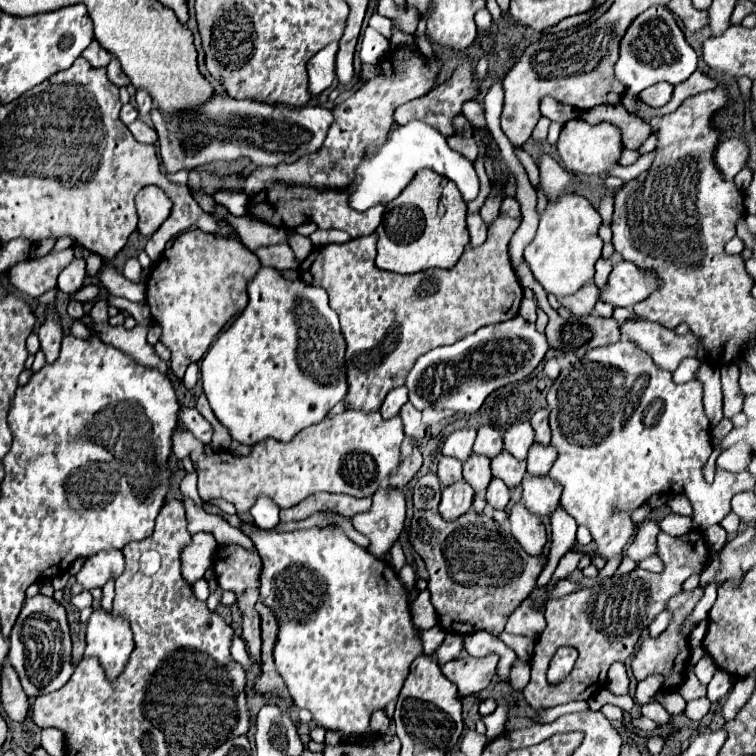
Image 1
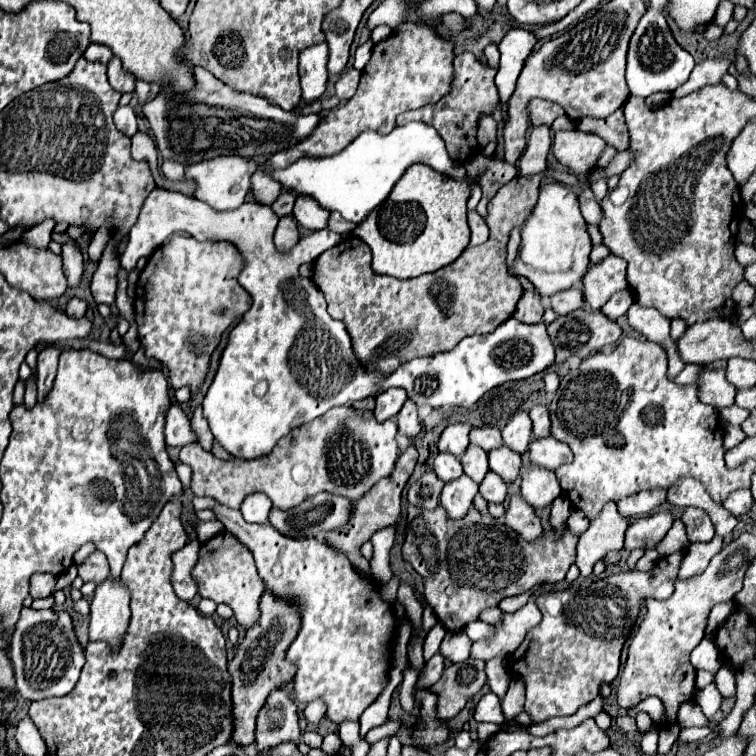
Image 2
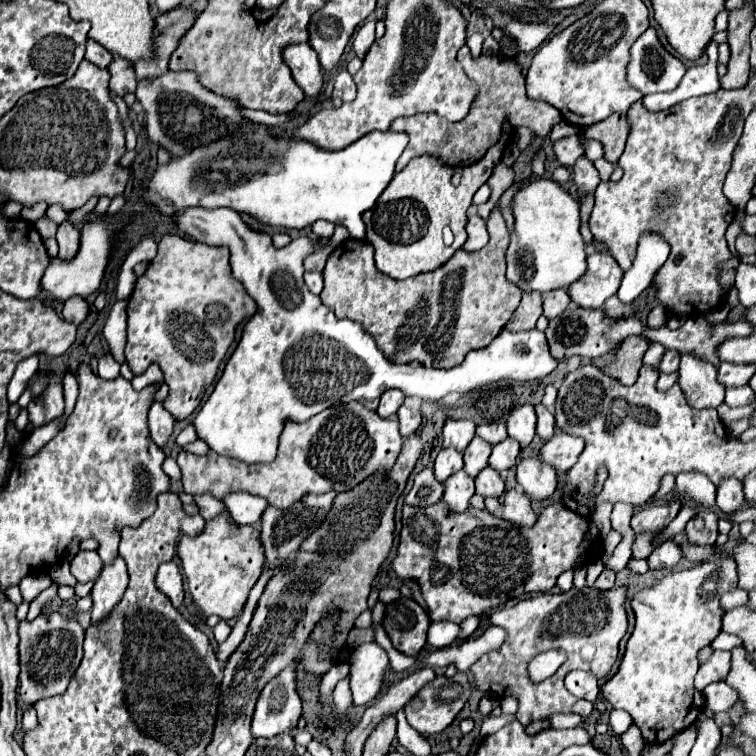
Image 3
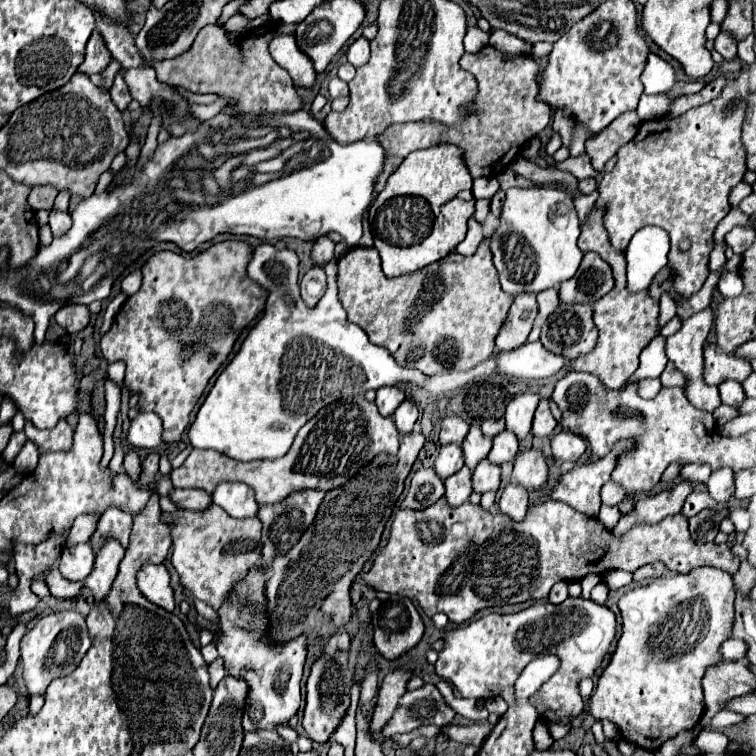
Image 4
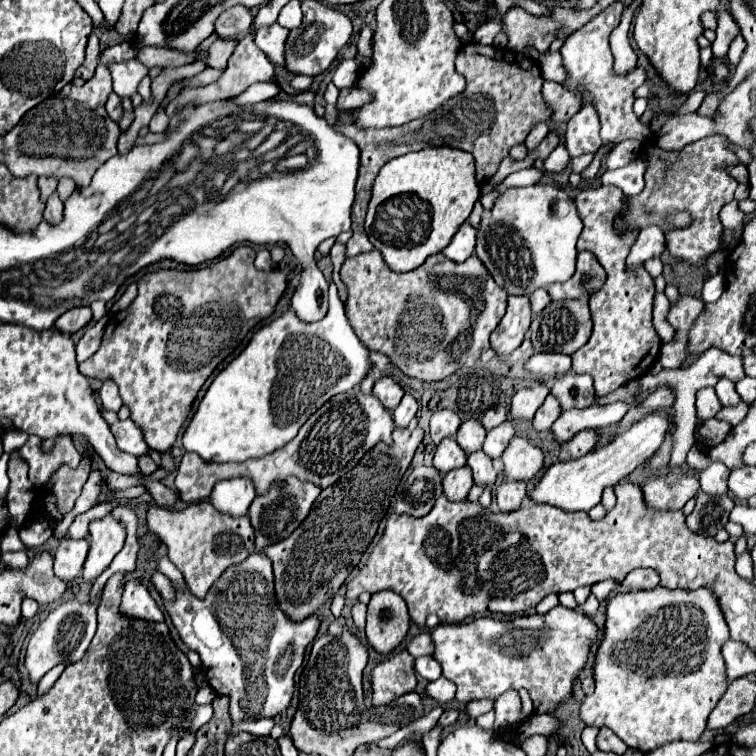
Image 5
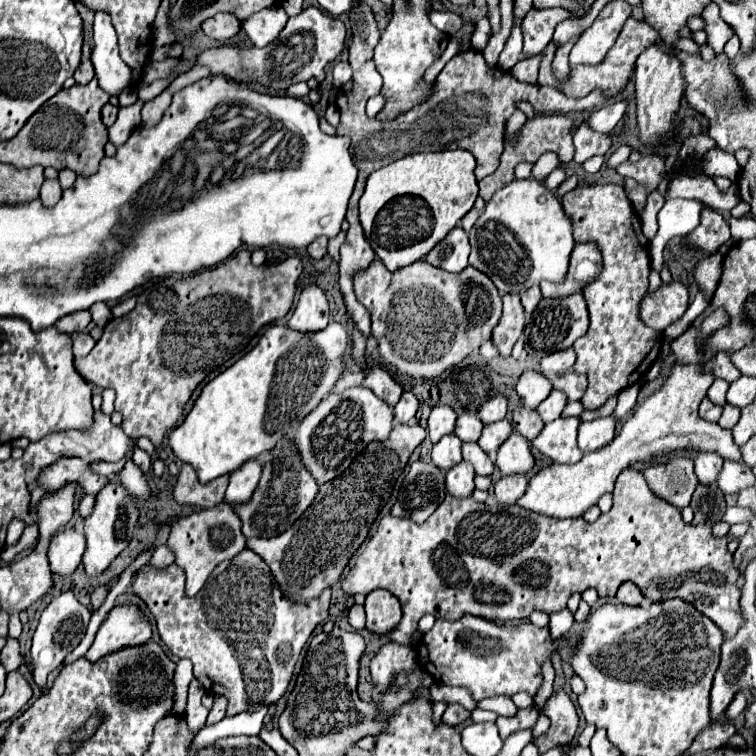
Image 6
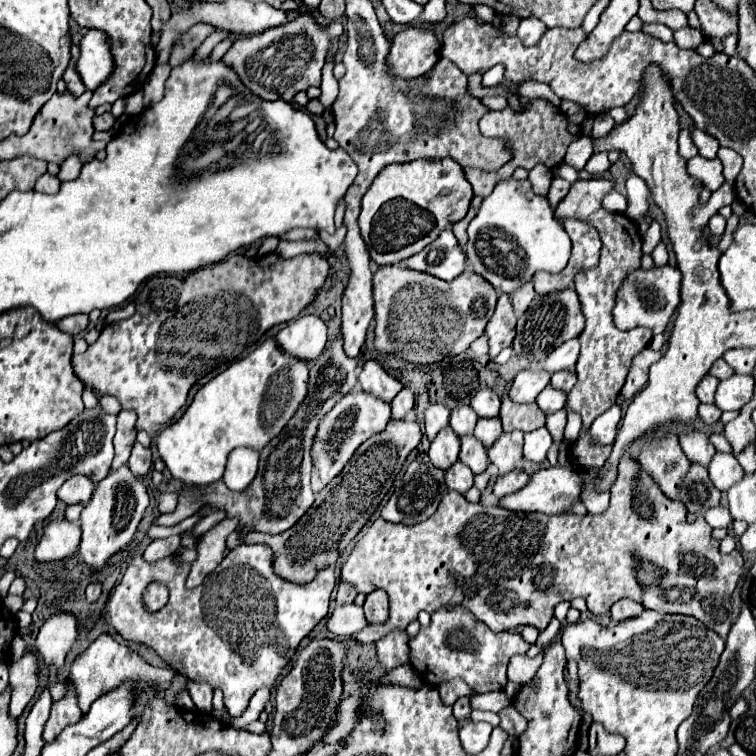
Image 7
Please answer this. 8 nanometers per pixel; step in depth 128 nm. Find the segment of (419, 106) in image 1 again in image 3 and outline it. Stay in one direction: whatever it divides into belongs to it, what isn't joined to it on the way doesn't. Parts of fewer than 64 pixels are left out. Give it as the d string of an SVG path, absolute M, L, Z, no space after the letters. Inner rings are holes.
M462 46L458 52L458 62L468 74L470 80L478 84L478 96L474 98L468 116L462 122L446 122L440 114L436 112L420 112L410 118L398 118L392 122L392 130L408 130L410 132L410 144L404 150L402 158L396 164L396 172L400 172L412 158L418 156L432 156L448 166L462 166L462 164L472 164L480 160L486 150L498 140L502 132L502 120L510 118L512 126L528 126L536 136L544 138L550 134L552 126L562 120L562 114L546 104L546 102L536 102L526 96L524 90L524 74L520 72L520 64L514 60L506 60L504 56L480 56L474 60L470 56L468 46Z

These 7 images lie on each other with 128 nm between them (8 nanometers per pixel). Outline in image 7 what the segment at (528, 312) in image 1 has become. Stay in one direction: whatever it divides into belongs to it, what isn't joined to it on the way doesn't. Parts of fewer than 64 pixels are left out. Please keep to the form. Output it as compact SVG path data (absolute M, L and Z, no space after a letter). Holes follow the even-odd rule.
M508 294L498 296L498 306L486 326L486 336L490 340L490 356L498 356L500 350L512 344L516 336L516 314Z

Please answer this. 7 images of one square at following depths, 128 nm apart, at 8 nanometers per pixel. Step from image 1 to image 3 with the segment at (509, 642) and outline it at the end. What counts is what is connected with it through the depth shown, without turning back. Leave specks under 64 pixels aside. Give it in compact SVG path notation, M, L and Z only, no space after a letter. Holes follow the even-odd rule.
M432 622L428 630L428 644L432 648L446 648L460 636L460 626L454 622Z

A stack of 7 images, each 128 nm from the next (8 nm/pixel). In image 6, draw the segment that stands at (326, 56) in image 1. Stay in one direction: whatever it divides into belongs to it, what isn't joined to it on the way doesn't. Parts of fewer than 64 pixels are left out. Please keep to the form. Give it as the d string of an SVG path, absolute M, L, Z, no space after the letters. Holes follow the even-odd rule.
M272 6L272 8L264 8L260 12L256 12L256 16L250 16L248 20L242 22L242 28L246 30L248 38L252 40L252 44L256 48L264 48L268 46L286 26L286 12L282 6Z

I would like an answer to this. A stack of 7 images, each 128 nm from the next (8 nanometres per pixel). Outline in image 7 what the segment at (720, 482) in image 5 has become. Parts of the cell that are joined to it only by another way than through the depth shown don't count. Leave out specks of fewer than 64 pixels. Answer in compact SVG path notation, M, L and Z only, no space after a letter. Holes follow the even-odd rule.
M698 430L682 436L680 446L684 448L684 452L690 458L690 462L700 464L704 468L708 468L712 456L716 454L716 448L708 442L708 436L704 432L698 432Z

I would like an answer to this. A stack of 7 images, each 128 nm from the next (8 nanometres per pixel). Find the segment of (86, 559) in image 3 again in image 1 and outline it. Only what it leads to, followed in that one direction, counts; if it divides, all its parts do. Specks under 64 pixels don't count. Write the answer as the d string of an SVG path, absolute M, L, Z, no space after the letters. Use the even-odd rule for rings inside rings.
M120 550L98 552L90 556L82 570L76 574L76 582L84 586L84 590L102 588L108 580L116 580L124 572L124 554Z

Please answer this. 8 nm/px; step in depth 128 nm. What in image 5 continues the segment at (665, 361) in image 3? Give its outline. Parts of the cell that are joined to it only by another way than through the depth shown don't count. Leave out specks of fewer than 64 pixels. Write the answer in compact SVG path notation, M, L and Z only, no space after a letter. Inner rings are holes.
M708 348L694 364L686 366L686 368L678 368L678 370L662 370L660 374L652 376L646 374L640 378L642 390L654 390L658 386L672 386L676 392L676 448L672 452L670 458L670 470L678 470L684 462L686 462L686 454L688 450L694 446L694 432L696 432L696 393L704 386L714 386L722 376L738 382L746 376L744 366L742 366L742 356L730 356L728 352L720 350L720 348Z

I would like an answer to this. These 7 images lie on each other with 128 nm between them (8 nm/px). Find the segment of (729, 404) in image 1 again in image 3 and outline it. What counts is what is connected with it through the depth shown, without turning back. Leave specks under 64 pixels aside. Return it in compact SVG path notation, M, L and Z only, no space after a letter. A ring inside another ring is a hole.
M682 354L678 384L692 408L718 408L724 402L726 386L718 382L718 370L692 354Z

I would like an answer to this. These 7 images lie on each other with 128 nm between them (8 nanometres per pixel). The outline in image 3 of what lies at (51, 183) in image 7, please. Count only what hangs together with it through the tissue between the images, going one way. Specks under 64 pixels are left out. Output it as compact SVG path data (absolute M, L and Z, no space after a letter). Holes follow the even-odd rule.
M62 222L58 226L58 234L56 234L56 240L58 240L58 246L60 246L60 252L58 252L58 258L68 262L76 256L78 248L80 248L80 232L78 228L70 226L68 222Z

